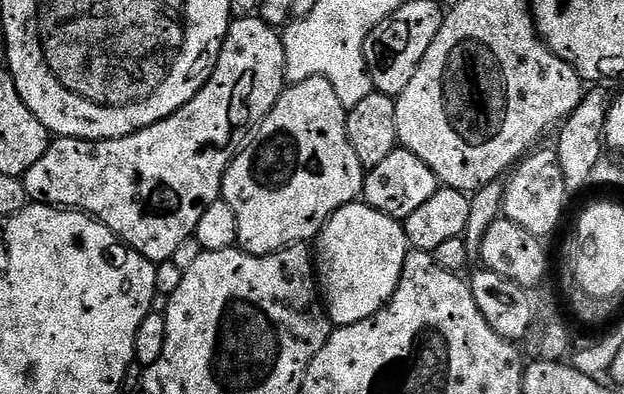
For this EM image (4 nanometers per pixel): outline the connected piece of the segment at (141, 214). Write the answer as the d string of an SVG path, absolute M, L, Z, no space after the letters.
M258 16L254 18L236 18L232 21L231 27L227 29L227 35L223 38L223 47L209 80L200 88L197 96L193 96L193 100L186 102L178 112L169 115L165 120L147 126L135 134L126 134L124 138L92 140L90 138L56 137L50 148L45 152L45 156L41 156L41 160L37 160L37 164L33 164L33 168L29 168L29 172L22 177L23 187L27 189L28 199L32 203L41 206L54 206L89 214L91 217L96 218L102 226L108 226L119 238L119 241L136 250L142 258L148 258L149 261L156 264L172 261L176 257L175 253L190 238L192 241L193 235L200 229L199 221L201 216L205 216L205 208L209 208L209 204L220 201L223 193L223 177L229 168L229 164L238 156L240 150L247 145L253 128L263 121L264 116L273 108L273 104L277 104L277 100L283 94L286 82L287 61L285 60L285 48L283 47L280 31L276 27L265 24Z

